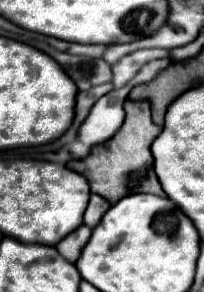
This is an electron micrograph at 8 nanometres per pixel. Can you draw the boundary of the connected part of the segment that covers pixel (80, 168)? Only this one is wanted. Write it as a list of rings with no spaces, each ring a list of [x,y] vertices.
[[[125,102],[125,122],[121,130],[107,140],[105,144],[99,144],[91,150],[91,154],[85,160],[71,160],[69,166],[75,172],[81,172],[87,182],[91,192],[103,196],[109,204],[119,202],[123,196],[137,194],[137,192],[151,192],[165,196],[155,172],[153,172],[153,156],[151,156],[151,142],[159,136],[161,128],[151,122],[151,110],[149,102]]]

